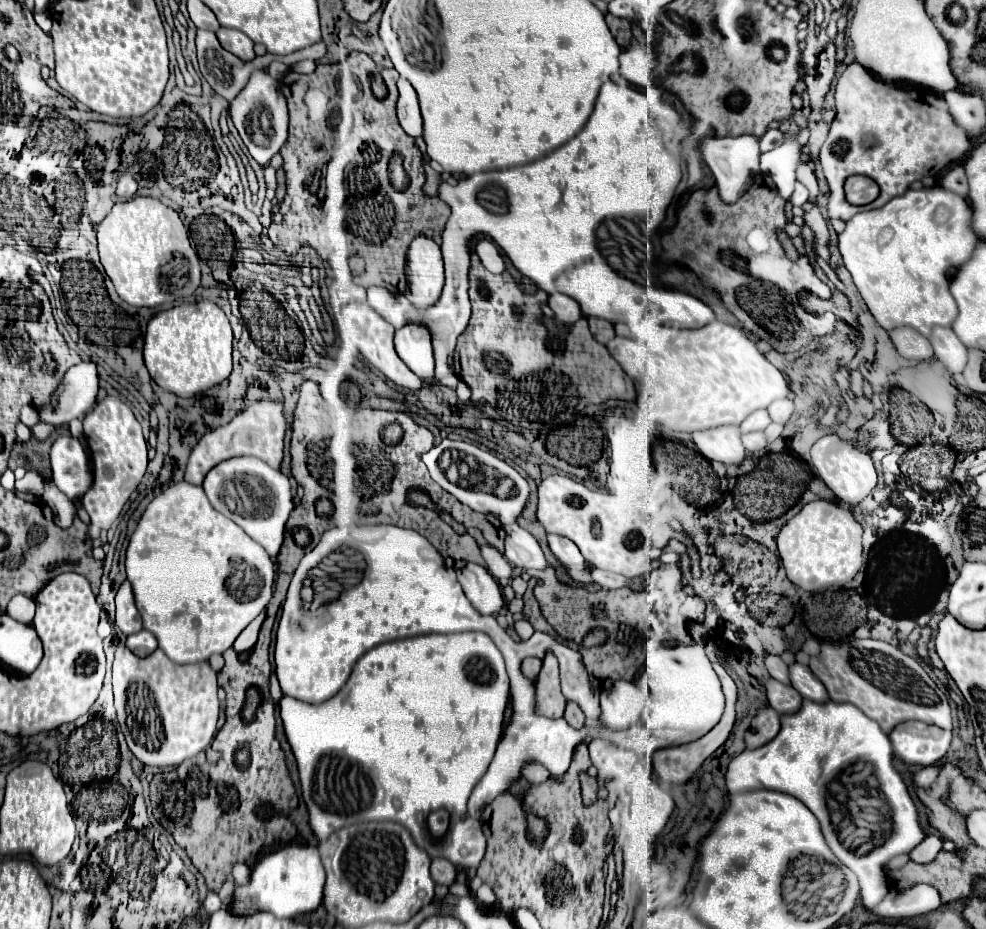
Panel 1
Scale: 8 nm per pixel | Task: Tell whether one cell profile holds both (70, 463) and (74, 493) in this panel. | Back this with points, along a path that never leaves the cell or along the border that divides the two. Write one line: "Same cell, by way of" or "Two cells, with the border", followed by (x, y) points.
Same cell, by way of (58, 473)

